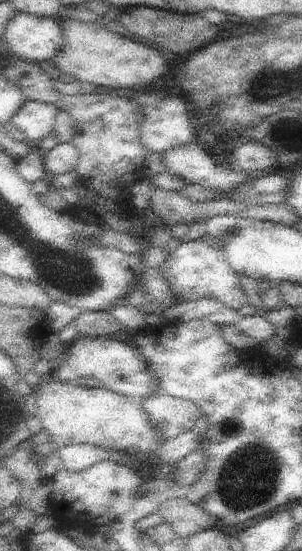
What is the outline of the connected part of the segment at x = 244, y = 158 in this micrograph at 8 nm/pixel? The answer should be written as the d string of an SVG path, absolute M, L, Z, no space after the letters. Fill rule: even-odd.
M250 141L232 150L227 164L248 174L261 174L269 171L277 160L274 150L263 143Z

